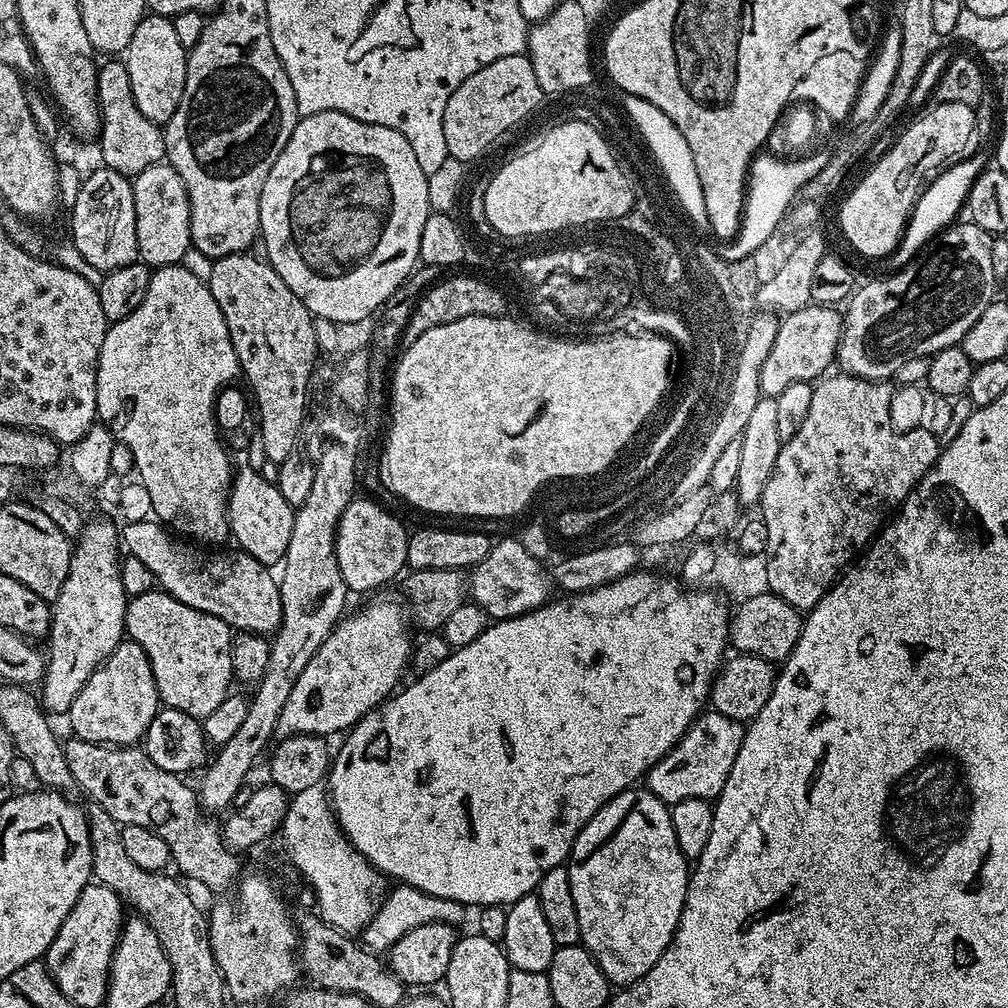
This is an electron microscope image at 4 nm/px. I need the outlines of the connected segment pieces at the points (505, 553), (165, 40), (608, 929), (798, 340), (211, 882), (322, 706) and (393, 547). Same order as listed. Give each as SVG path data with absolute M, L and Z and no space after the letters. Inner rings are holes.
M508 536L505 540L497 539L488 556L471 569L466 588L471 599L484 607L493 621L509 620L549 603L550 576L544 567L526 550L520 538Z
M145 15L138 22L134 38L130 38L122 59L130 74L130 90L134 90L134 102L138 102L138 110L142 110L142 114L146 114L150 122L161 126L167 124L170 118L174 118L178 102L182 102L182 90L186 90L188 61L188 53L182 42L178 42L178 34L171 19L167 16Z
M643 787L627 788L625 792L618 794L610 802L602 805L594 814L594 818L590 822L586 822L586 826L577 834L575 842L572 843L572 854L566 861L566 867L570 878L570 890L574 894L574 910L578 910L580 943L596 959L602 974L606 974L609 985L627 986L633 984L635 980L641 980L652 969L654 962L658 962L658 958L662 958L666 946L670 946L672 936L675 934L676 927L680 921L682 906L686 902L690 862L684 857L682 850L678 850L678 838L674 838L674 822L672 821L669 805L663 804L655 794L645 790Z
M810 303L796 312L783 317L775 335L774 346L766 354L760 371L760 391L765 397L775 398L799 380L815 381L829 371L836 360L836 350L840 347L842 316L835 307ZM837 312L837 313L836 313ZM828 368L828 369L827 369ZM816 376L816 377L815 377Z
M75 738L65 739L63 746L66 766L70 766L70 774L74 774L76 788L84 791L96 808L106 810L106 814L110 814L110 818L117 820L121 826L146 826L154 830L154 834L158 834L170 846L171 863L177 864L190 879L216 892L223 888L231 889L237 883L242 872L241 857L225 846L221 825L202 814L197 789L193 785L191 788L187 779L156 766L140 746L109 746Z
M376 600L353 616L345 615L333 628L314 658L306 662L306 670L298 674L290 698L286 698L282 714L278 714L277 737L328 738L331 732L347 733L367 712L379 708L397 691L400 675L404 667L409 667L414 651L414 639L408 633L410 620L405 605L397 600Z
M354 498L346 506L342 518L338 522L336 531L336 557L338 566L342 570L342 578L346 582L349 593L372 592L383 584L388 584L396 575L399 577L405 571L408 563L408 538L409 529L404 529L404 524L392 512L387 512L380 504L372 500Z

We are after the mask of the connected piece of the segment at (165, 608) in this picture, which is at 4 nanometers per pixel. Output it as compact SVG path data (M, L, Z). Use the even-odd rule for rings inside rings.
M156 590L129 599L124 627L127 639L138 642L138 646L142 646L142 650L146 650L150 658L150 666L156 679L156 689L163 707L203 718L214 714L214 710L218 710L218 706L222 706L222 702L228 699L230 695L228 683L231 685L234 680L232 675L234 632L226 622L203 613L202 610L191 609L190 606L183 605L163 590ZM144 608L152 608L152 616L146 617L145 620Z

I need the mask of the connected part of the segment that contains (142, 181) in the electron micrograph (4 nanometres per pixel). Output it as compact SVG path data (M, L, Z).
M167 162L146 166L146 170L132 180L132 193L139 259L152 270L181 263L183 255L192 247L190 198L182 178L178 178Z

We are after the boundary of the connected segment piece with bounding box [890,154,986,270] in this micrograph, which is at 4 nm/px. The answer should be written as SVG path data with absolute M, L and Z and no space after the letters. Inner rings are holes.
M977 154L958 162L952 168L946 168L941 172L938 179L932 181L920 193L920 199L916 201L915 208L912 209L911 217L904 229L904 235L896 251L891 253L892 268L899 270L937 234L944 231L957 219L956 211L965 207L968 191L972 189L972 184L980 177L980 173L986 167L983 155ZM956 216L956 217L955 217Z

